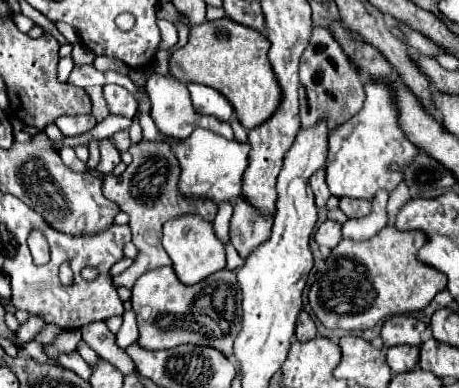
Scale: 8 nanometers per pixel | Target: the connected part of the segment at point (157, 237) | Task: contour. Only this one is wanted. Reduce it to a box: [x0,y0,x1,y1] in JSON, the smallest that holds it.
[103,140,217,288]

